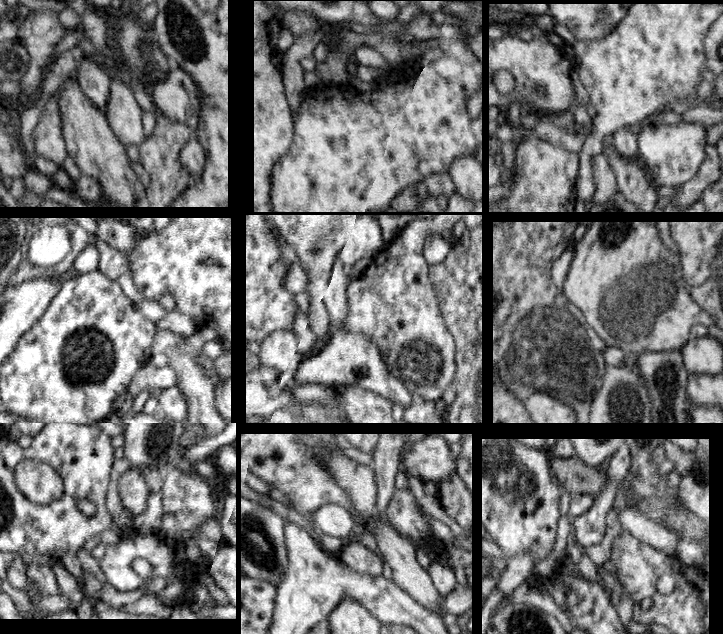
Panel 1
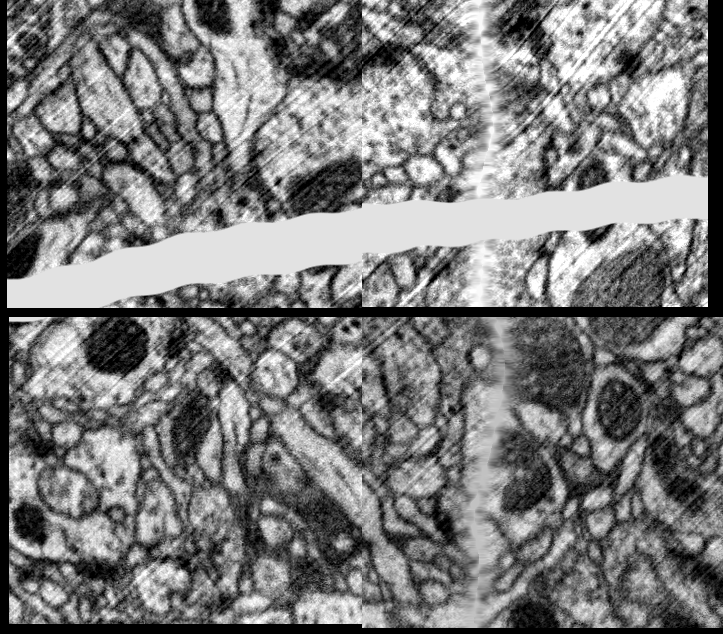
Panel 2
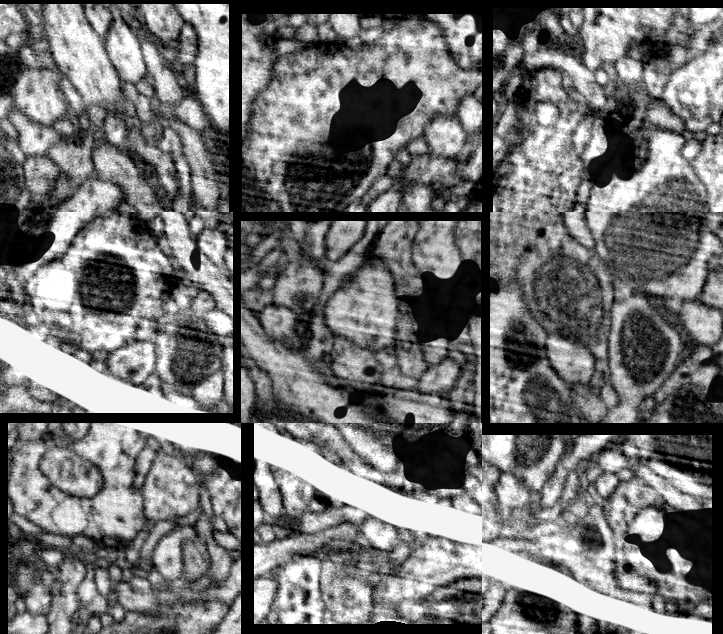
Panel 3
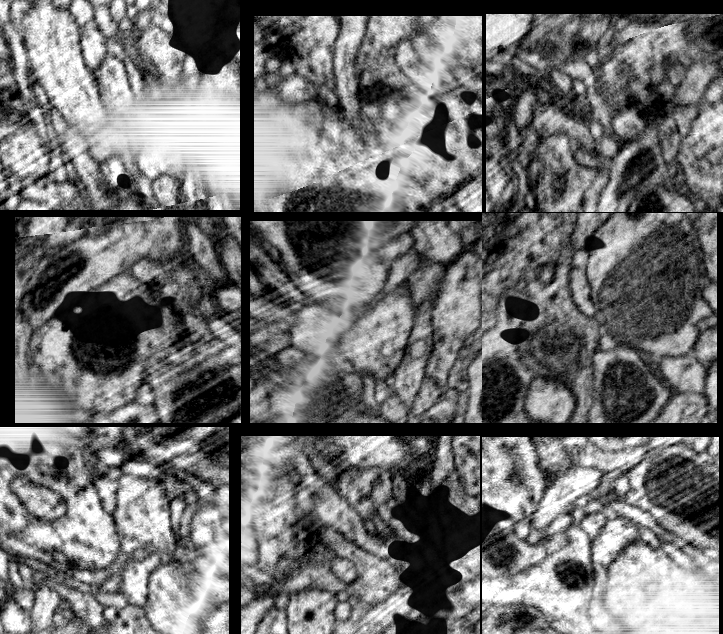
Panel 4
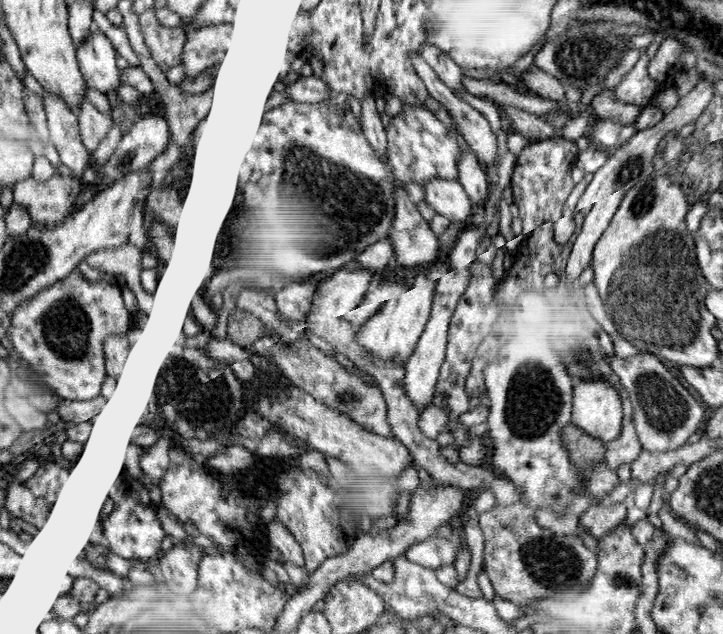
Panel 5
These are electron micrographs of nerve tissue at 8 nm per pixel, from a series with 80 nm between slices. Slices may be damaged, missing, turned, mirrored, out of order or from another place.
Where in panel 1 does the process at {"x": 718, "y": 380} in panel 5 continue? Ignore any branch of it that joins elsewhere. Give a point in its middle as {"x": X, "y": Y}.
{"x": 704, "y": 388}

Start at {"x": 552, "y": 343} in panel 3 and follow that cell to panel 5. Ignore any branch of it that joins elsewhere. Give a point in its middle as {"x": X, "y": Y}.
{"x": 599, "y": 412}

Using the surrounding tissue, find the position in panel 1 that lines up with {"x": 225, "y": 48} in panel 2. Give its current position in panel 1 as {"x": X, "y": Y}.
{"x": 200, "y": 72}

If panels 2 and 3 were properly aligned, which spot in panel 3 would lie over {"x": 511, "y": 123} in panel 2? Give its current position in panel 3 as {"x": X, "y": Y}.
{"x": 548, "y": 94}

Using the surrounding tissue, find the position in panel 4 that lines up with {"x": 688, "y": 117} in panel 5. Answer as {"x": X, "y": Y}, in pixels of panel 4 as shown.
{"x": 686, "y": 104}

